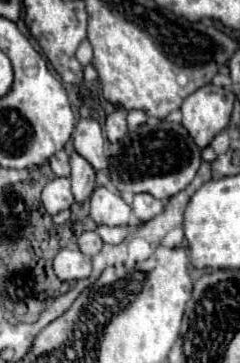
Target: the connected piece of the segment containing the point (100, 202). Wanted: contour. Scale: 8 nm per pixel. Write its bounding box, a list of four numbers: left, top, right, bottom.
[91,187,131,225]

